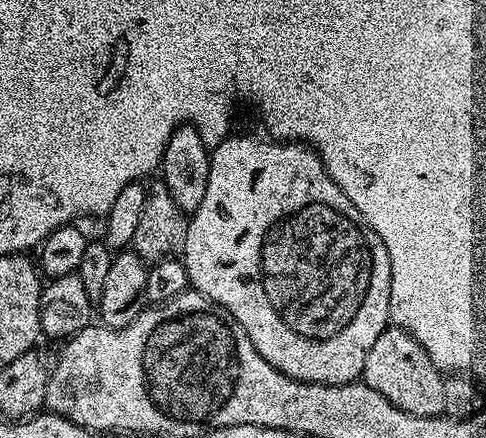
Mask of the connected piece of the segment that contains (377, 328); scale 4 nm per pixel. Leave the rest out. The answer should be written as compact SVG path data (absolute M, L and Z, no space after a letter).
M230 133L229 137L215 147L209 156L209 179L203 204L192 211L187 228L187 240L183 251L185 271L189 285L205 298L211 299L232 314L234 320L251 336L251 344L281 374L294 378L296 382L318 382L324 386L342 386L361 378L363 364L367 364L367 352L371 352L375 340L390 325L389 301L391 300L391 260L383 240L375 236L372 228L359 216L359 208L347 200L343 188L331 180L316 150L308 144L296 140L270 140L268 137L256 138L253 134Z

